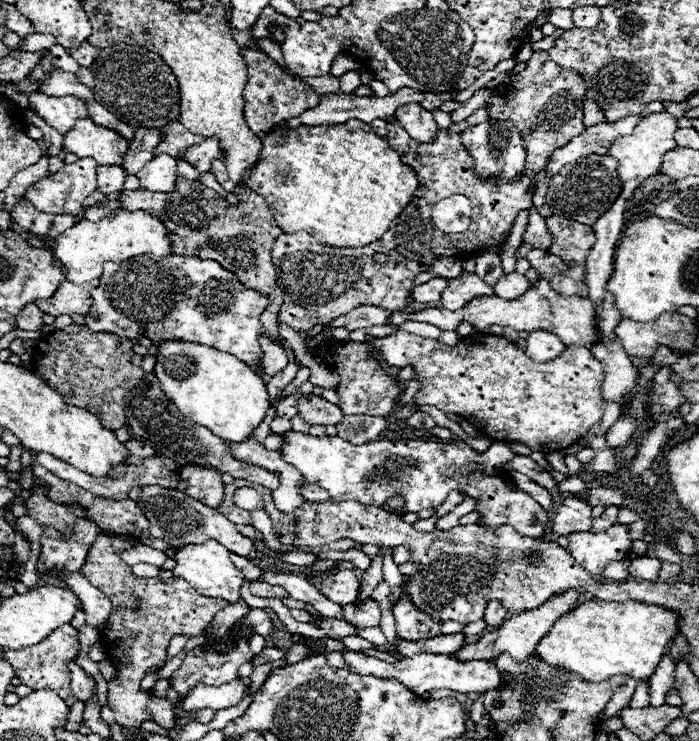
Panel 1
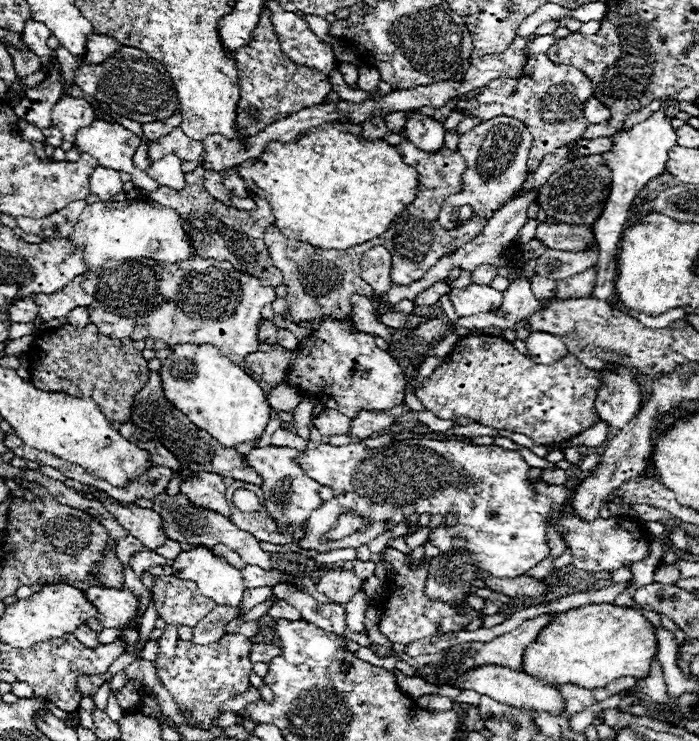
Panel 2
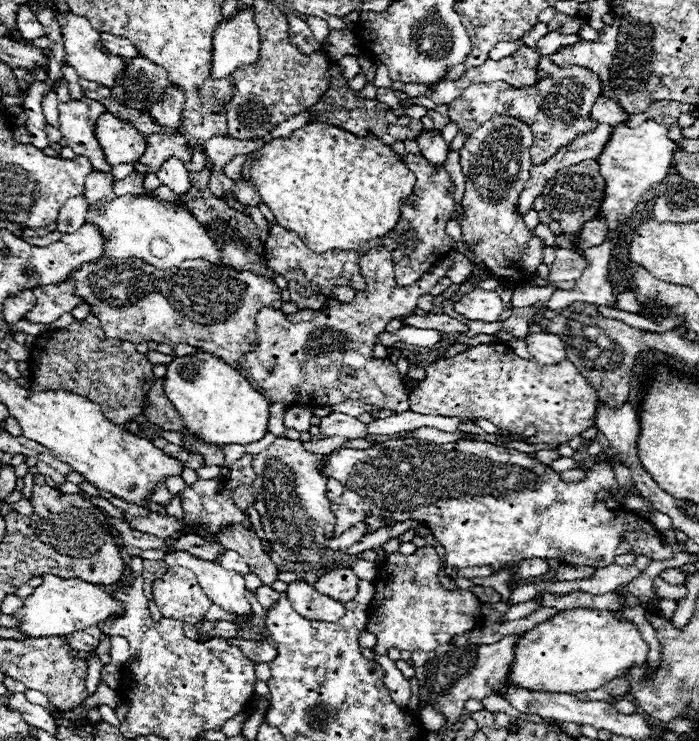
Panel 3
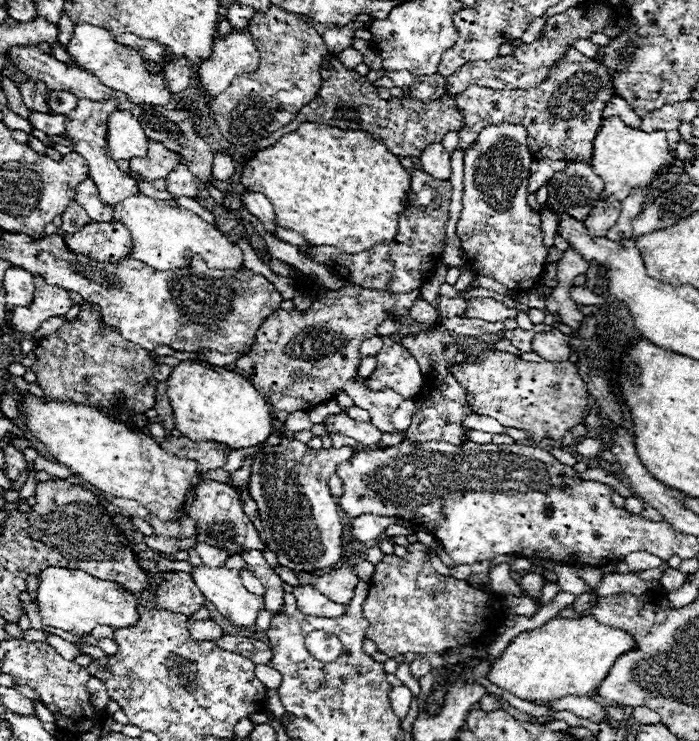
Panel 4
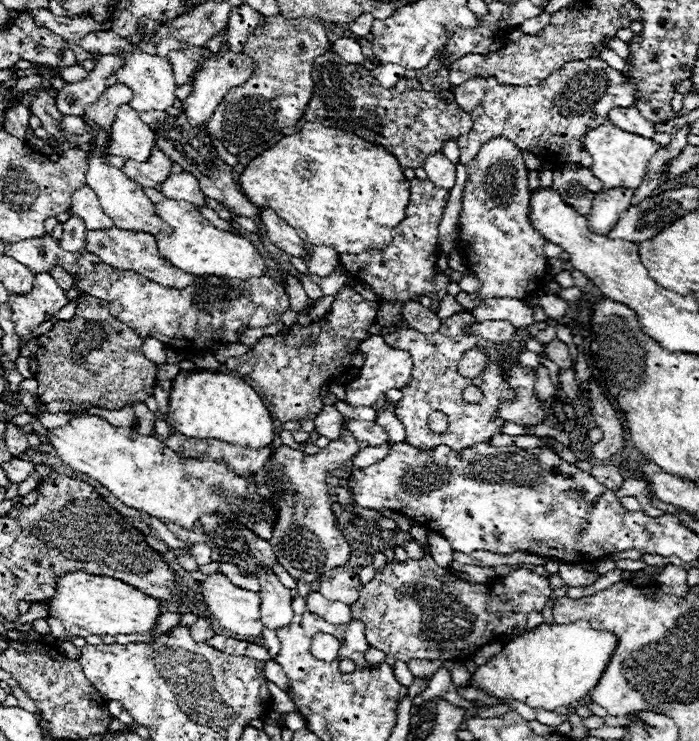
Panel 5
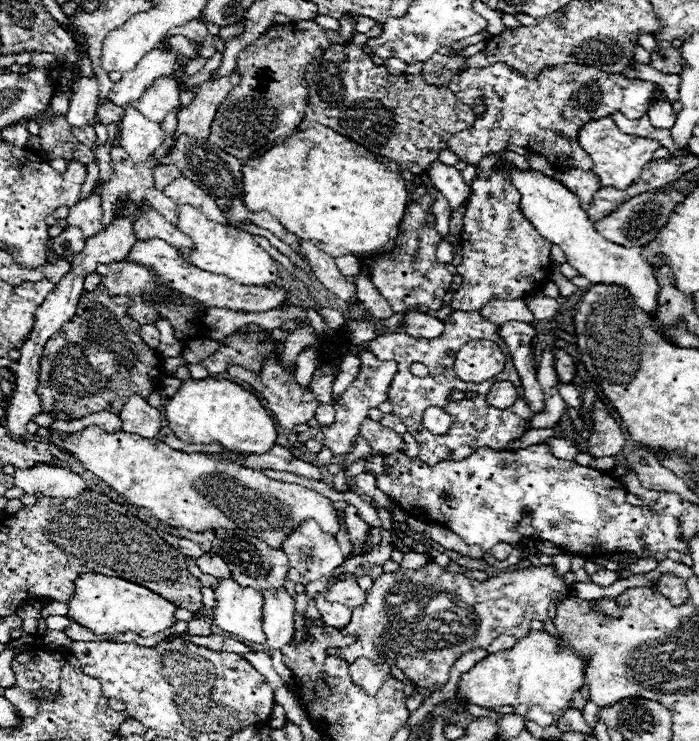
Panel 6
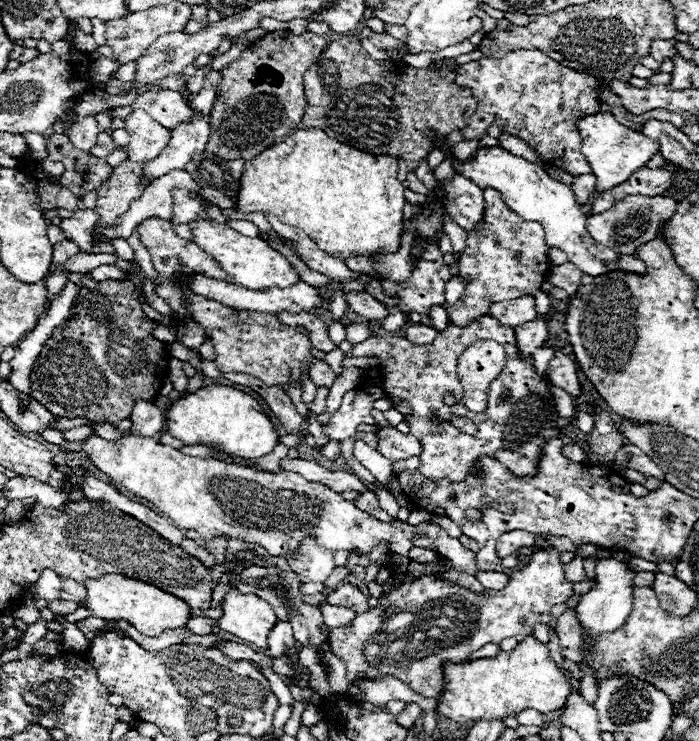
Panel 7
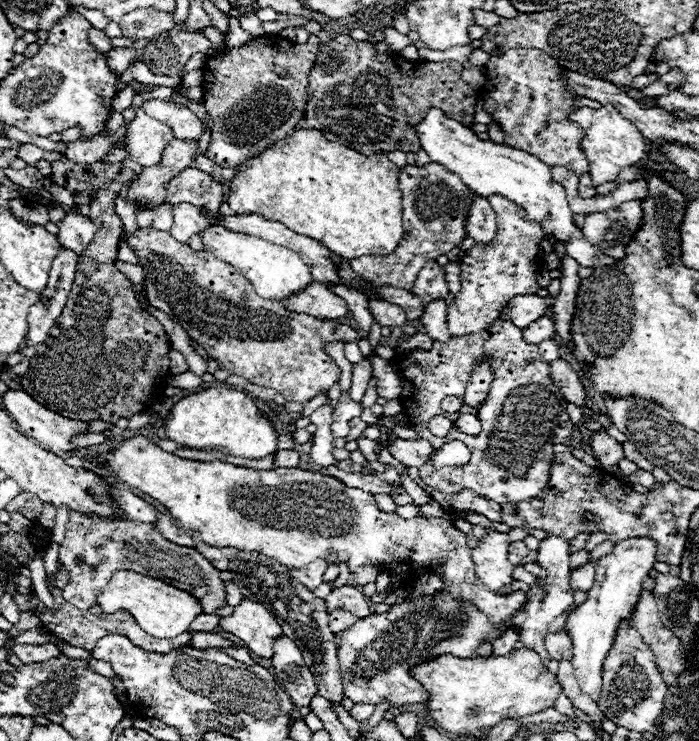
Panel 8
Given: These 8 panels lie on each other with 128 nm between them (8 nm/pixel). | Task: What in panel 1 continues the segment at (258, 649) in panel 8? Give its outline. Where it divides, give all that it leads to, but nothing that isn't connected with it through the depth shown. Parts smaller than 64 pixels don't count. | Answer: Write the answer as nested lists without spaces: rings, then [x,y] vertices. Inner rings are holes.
[[[206,540],[204,544],[186,544],[178,548],[174,554],[174,562],[174,576],[188,580],[188,584],[192,584],[192,588],[196,588],[196,592],[200,592],[202,596],[224,598],[230,604],[240,600],[240,586],[244,582],[244,574],[232,564],[230,552],[216,540]]]

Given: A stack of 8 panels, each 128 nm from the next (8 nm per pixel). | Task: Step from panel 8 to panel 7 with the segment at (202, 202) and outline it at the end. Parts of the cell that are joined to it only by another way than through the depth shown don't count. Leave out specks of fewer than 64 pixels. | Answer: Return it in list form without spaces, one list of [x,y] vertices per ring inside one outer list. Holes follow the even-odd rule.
[[[172,170],[170,174],[156,178],[152,184],[148,184],[148,188],[144,190],[144,196],[140,196],[140,200],[132,200],[132,208],[128,208],[124,216],[120,216],[120,220],[116,220],[116,224],[110,228],[98,228],[98,234],[102,234],[106,242],[112,242],[116,238],[128,240],[136,224],[140,224],[142,220],[154,218],[154,216],[168,220],[172,216],[174,188],[188,188],[192,196],[196,194],[200,196],[200,188],[192,180],[192,176],[188,176],[188,172]],[[230,220],[228,224],[245,236],[258,237],[260,234],[259,229],[253,223],[246,220]]]

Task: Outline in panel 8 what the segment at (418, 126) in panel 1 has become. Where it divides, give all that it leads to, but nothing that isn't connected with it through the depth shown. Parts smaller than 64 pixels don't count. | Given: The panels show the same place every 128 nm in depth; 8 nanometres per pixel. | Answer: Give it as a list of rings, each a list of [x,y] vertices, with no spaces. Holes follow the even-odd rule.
[[[474,194],[472,208],[468,208],[466,232],[476,244],[488,244],[496,236],[496,216],[488,204],[488,200],[480,194]]]

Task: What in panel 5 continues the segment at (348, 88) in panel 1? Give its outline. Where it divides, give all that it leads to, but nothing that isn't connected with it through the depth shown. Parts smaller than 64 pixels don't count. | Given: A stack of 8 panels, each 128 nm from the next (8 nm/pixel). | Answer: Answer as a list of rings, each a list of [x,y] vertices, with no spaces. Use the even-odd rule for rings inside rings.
[[[339,37],[334,44],[332,44],[332,50],[342,58],[342,60],[348,60],[348,64],[364,64],[364,54],[362,54],[362,48],[356,40],[352,38]]]

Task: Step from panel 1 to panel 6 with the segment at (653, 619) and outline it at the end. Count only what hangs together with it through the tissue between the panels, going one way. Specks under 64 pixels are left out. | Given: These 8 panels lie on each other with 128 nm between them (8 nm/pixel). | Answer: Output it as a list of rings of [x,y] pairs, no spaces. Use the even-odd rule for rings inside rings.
[[[530,632],[528,636],[516,640],[516,644],[504,652],[488,654],[484,660],[480,660],[472,670],[464,672],[458,682],[458,694],[462,702],[470,702],[482,708],[494,708],[494,706],[542,706],[546,712],[560,712],[566,710],[572,702],[572,694],[584,686],[584,660],[574,654],[572,648],[568,648],[560,636],[550,636],[548,632]]]

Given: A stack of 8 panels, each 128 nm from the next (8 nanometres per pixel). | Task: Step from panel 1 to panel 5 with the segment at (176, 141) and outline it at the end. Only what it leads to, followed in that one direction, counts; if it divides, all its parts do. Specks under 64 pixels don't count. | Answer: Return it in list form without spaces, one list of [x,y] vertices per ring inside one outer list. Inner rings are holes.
[[[157,146],[152,148],[150,158],[144,162],[127,159],[121,170],[132,180],[136,180],[144,188],[154,188],[158,182],[162,184],[170,176],[172,160]]]

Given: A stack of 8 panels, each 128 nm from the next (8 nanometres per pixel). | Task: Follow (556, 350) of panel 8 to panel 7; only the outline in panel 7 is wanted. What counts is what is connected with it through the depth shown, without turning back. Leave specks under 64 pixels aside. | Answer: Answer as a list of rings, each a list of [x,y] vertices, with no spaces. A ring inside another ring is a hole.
[[[538,348],[538,350],[532,354],[532,358],[534,358],[534,370],[536,370],[538,374],[546,376],[546,372],[548,372],[548,362],[550,362],[552,356],[554,356],[554,350],[552,350],[552,348]]]

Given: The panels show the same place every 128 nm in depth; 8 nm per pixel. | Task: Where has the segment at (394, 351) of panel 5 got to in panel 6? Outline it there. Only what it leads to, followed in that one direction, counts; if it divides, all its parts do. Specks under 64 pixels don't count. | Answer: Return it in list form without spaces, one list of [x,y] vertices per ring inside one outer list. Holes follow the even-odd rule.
[[[362,348],[360,360],[362,360],[362,368],[360,368],[358,378],[342,392],[342,400],[334,406],[336,422],[330,428],[322,428],[322,432],[326,436],[326,448],[330,448],[334,452],[334,456],[344,456],[350,452],[350,448],[356,442],[360,422],[368,418],[368,414],[366,414],[368,408],[376,408],[386,400],[388,386],[398,368],[398,362],[394,362],[394,360],[376,360],[376,356],[372,354],[370,348]]]

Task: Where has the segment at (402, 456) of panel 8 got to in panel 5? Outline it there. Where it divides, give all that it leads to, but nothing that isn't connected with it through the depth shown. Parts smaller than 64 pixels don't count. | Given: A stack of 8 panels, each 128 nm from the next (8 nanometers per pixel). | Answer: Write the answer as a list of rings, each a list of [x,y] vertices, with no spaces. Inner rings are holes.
[[[350,420],[346,424],[346,430],[360,440],[362,446],[380,446],[388,442],[388,434],[384,428],[380,428],[376,422],[364,422],[364,420]]]

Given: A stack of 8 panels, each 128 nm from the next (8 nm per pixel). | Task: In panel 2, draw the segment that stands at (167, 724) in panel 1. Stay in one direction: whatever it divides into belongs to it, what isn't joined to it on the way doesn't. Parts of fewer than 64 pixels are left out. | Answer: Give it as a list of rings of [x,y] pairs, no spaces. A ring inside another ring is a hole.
[[[108,540],[108,546],[102,554],[102,560],[94,564],[92,576],[104,586],[104,588],[124,588],[124,564],[118,560],[114,550],[114,540]],[[156,576],[152,598],[158,616],[172,626],[194,628],[210,610],[216,608],[214,600],[204,598],[194,582],[180,580],[178,576]]]

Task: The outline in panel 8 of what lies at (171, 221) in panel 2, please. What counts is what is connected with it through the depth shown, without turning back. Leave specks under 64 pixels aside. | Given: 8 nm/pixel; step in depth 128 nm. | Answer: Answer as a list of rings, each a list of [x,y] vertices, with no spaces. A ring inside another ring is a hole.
[[[212,224],[200,236],[202,236],[202,242],[204,242],[204,250],[212,252],[218,260],[238,268],[240,274],[250,280],[256,294],[262,296],[262,298],[282,300],[286,296],[302,292],[312,282],[310,270],[304,264],[304,260],[296,252],[292,252],[288,248],[276,246],[276,244],[272,244],[268,240],[262,240],[258,236],[226,230],[220,224]]]

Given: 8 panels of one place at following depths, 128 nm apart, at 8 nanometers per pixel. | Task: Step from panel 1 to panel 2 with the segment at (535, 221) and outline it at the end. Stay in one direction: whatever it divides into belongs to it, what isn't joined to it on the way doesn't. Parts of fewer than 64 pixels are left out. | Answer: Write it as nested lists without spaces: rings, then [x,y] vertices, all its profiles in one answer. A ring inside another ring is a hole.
[[[540,222],[536,228],[536,240],[550,250],[570,250],[578,252],[586,246],[596,246],[596,238],[590,226],[566,226]]]

